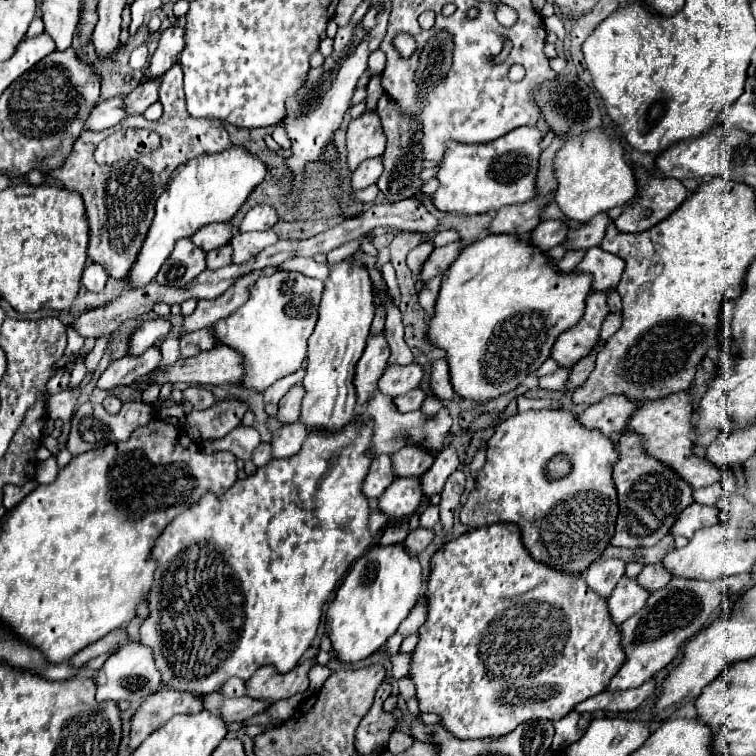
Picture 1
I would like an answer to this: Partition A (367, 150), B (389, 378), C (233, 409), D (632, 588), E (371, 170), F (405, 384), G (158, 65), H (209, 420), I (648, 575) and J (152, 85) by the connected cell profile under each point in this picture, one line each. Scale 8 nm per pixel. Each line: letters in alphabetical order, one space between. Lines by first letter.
A
B F
C H
D
E
G
I
J

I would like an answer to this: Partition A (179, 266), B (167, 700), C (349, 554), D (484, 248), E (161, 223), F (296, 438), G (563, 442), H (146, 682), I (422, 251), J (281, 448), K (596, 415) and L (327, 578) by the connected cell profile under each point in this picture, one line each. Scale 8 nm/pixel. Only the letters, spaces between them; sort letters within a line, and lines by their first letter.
A
B
C L
D
E
F J
G
H
I
K

